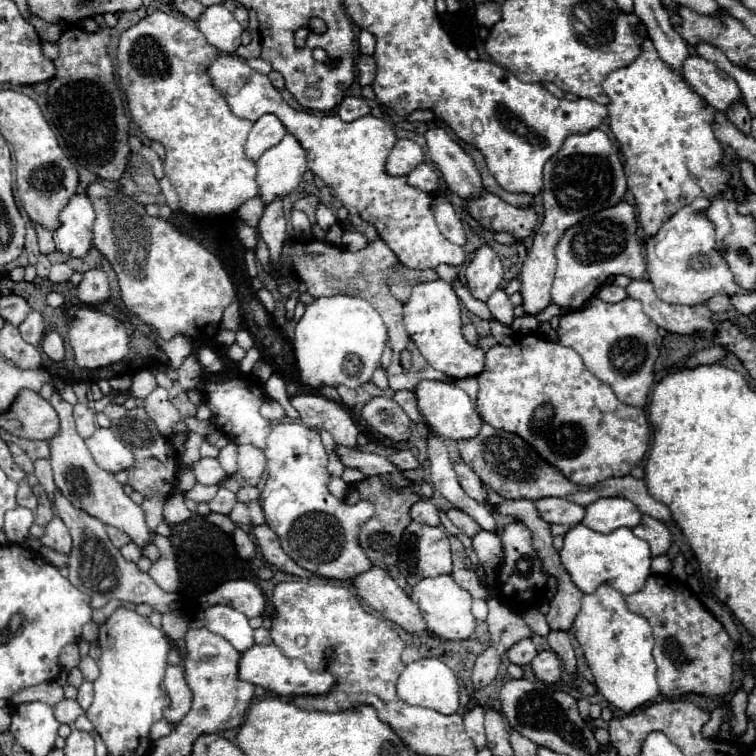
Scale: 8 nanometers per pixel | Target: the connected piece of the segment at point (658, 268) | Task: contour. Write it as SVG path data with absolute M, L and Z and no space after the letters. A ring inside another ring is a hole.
M696 199L688 207L670 217L662 229L646 241L646 277L652 281L656 295L674 305L700 305L712 295L746 293L732 281L732 273L724 257L714 249L714 227L700 213L708 207L708 199Z

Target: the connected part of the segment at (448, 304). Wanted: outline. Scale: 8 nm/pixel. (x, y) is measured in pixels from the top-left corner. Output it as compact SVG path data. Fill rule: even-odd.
M442 279L414 285L410 299L404 303L404 325L410 339L434 369L446 373L452 379L478 375L484 367L484 351L480 347L468 345L462 337L460 309L460 299L452 291L450 283Z

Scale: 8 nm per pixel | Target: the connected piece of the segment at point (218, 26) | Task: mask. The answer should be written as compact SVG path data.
M210 5L200 15L198 29L204 33L206 41L214 45L220 53L234 53L240 45L242 25L222 5Z

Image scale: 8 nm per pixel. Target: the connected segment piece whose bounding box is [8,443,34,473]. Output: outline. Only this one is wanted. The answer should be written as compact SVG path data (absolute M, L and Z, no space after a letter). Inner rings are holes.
M8 443L8 447L10 447L10 453L12 453L14 463L16 463L20 469L24 469L26 473L32 473L32 471L34 471L34 465L32 465L30 457L28 457L18 445L14 445L14 443Z

